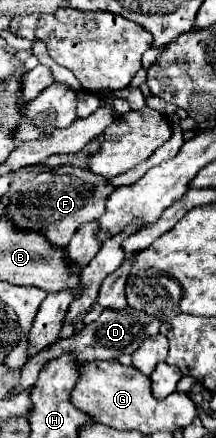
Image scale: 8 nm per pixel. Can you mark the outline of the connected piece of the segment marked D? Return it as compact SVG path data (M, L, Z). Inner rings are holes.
M128 307L126 311L108 311L108 309L104 309L102 315L100 315L94 323L90 323L90 325L86 325L82 331L74 333L72 339L70 339L70 337L68 337L68 339L58 339L56 345L46 347L46 349L42 349L40 353L28 357L26 365L22 367L22 377L20 377L20 385L16 387L16 391L34 387L34 383L36 383L40 371L44 369L44 365L46 365L50 359L60 357L60 355L66 353L66 351L72 351L72 353L76 355L78 363L82 363L82 361L92 361L92 359L118 359L118 357L124 355L124 353L130 353L130 355L132 355L132 353L142 345L144 337L152 337L152 335L158 333L160 325L162 325L162 321L160 321L158 317L154 317L154 315L144 315L144 311L136 311L136 309L132 309L132 307Z

